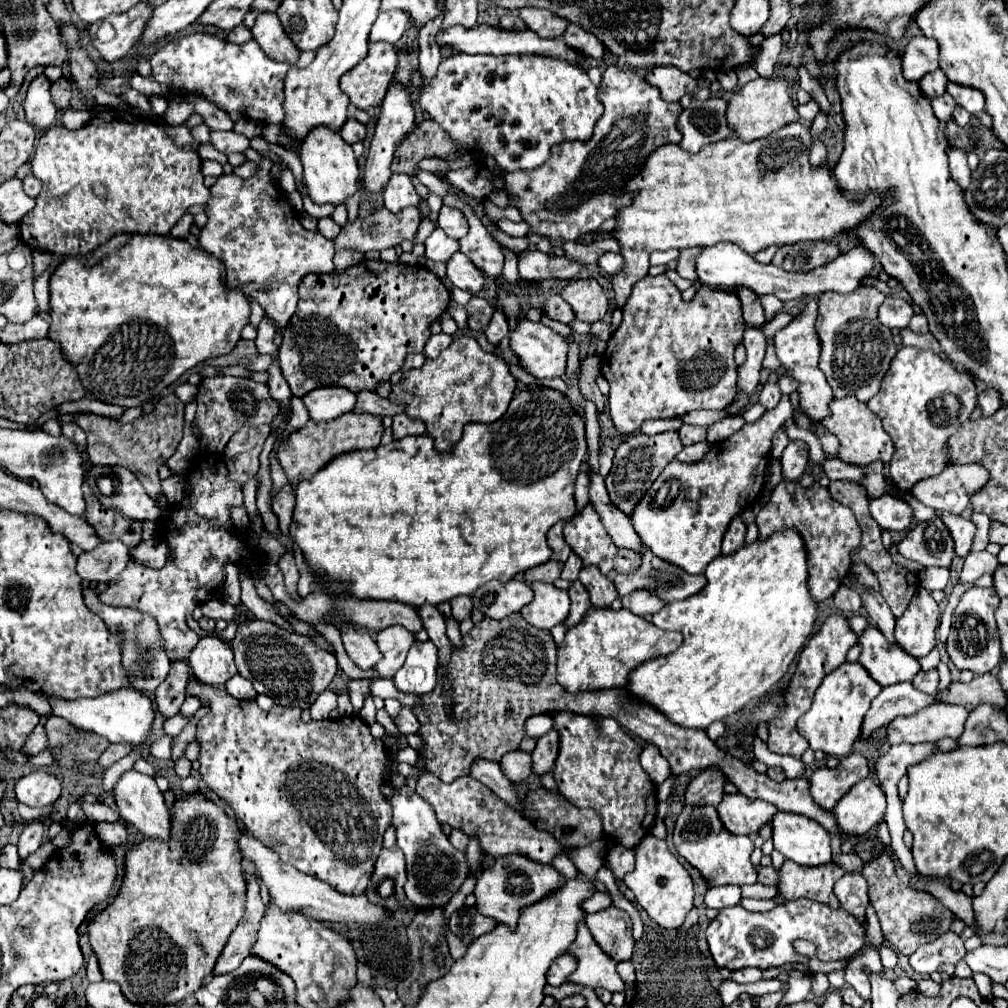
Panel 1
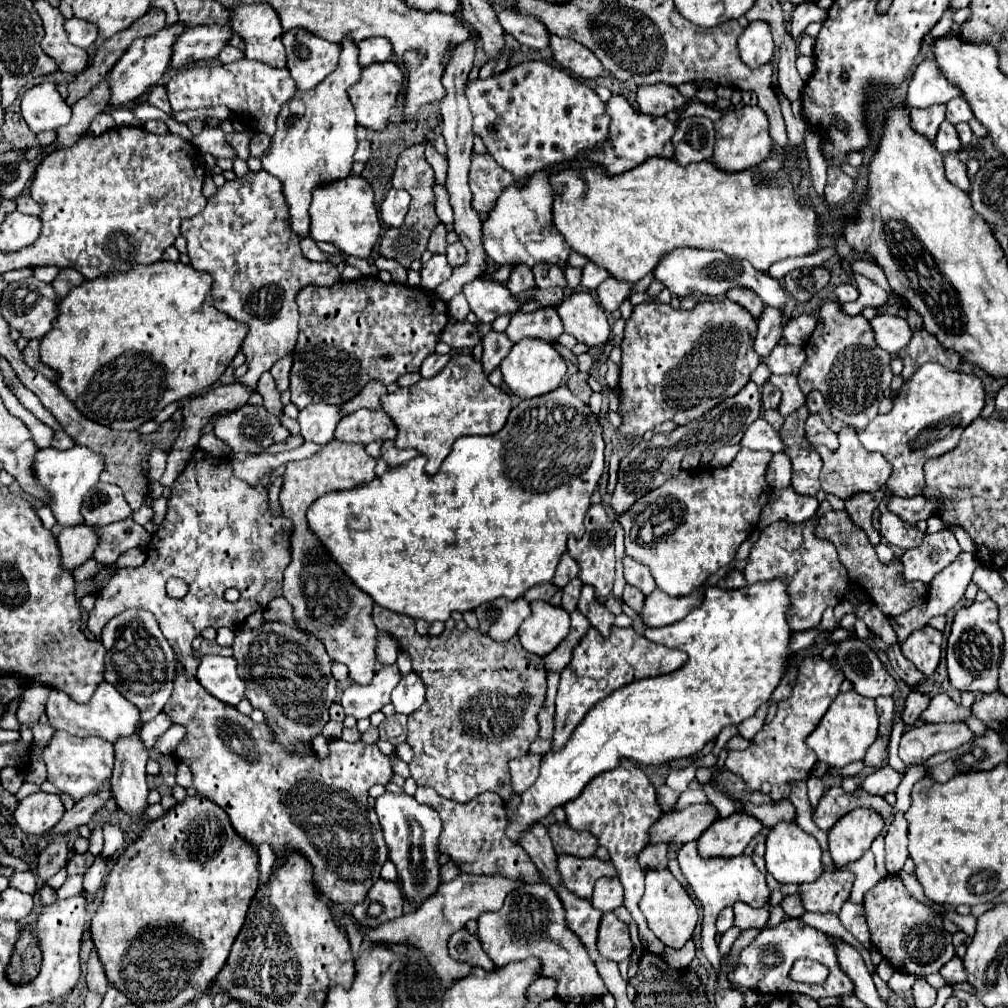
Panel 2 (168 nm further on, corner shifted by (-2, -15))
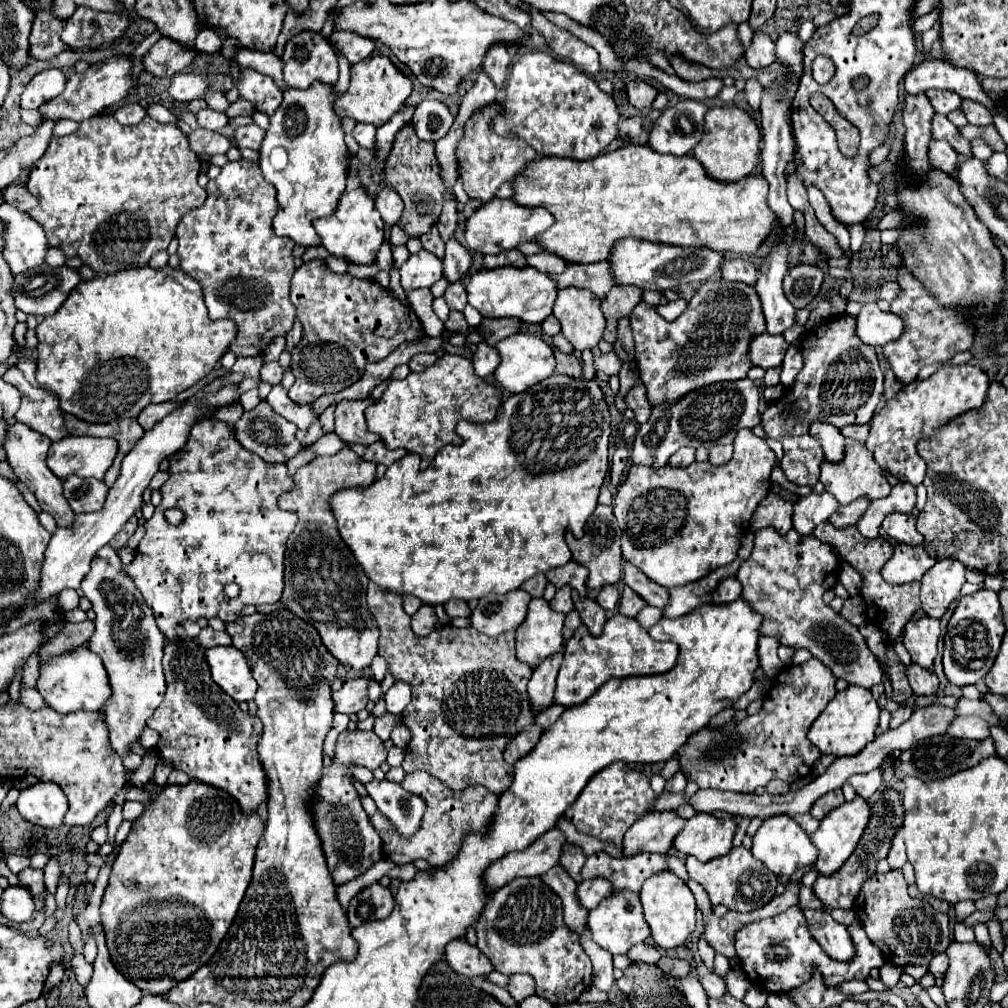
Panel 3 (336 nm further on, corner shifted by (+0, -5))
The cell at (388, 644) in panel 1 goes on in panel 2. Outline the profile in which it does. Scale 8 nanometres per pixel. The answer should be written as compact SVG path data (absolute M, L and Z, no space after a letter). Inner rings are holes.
M397 665L381 667L369 685L351 685L341 695L341 705L347 715L355 719L371 717L383 705L389 703L391 691L401 681Z

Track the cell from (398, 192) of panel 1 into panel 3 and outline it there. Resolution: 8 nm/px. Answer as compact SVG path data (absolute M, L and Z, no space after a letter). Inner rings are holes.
M385 187L375 199L375 207L387 225L395 225L403 211L403 199L393 187Z

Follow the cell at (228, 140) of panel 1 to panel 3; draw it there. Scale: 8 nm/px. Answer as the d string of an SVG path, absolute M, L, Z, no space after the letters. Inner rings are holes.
M207 107L197 113L197 123L201 129L207 129L207 131L223 131L223 127L227 125L227 117L225 113L219 113Z

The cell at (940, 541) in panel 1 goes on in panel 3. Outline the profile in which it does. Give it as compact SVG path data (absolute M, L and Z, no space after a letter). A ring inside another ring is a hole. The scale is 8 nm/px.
M897 545L893 557L885 563L883 569L883 577L885 581L893 583L893 585L901 585L901 583L909 583L915 579L921 579L925 575L925 571L929 571L935 565L935 557L929 555L929 551L925 549L925 545Z

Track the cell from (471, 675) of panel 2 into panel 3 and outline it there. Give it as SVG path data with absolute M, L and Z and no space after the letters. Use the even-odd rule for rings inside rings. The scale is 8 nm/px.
M369 583L367 605L381 631L379 655L387 659L389 671L395 679L403 679L413 685L413 699L403 711L403 723L411 731L411 755L405 755L403 769L407 773L427 771L453 791L469 785L485 785L489 791L501 795L513 783L513 767L503 761L503 751L507 743L521 733L521 729L535 723L527 693L527 683L533 669L529 669L523 661L517 661L515 631L489 637L477 633L473 625L465 629L443 625L427 637L417 637L411 633L411 617L403 611L401 597L379 589L375 583Z

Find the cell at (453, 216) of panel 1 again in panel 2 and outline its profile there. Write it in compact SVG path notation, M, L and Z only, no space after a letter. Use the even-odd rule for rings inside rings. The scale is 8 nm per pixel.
M453 243L447 247L447 261L451 267L461 267L467 261L467 249L463 243Z

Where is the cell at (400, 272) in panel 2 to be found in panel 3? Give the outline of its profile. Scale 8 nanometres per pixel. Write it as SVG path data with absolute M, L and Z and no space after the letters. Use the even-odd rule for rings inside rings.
M398 225L392 226L390 232L388 242L391 248L406 244L410 238L409 235L407 235L407 233L405 233L405 231L403 231Z

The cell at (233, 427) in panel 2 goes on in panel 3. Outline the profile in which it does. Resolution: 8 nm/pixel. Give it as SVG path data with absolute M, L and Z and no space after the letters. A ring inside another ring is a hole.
M261 401L255 409L245 411L241 415L241 419L235 423L237 441L245 449L263 457L267 463L285 463L289 457L297 455L303 449L303 445L295 439L295 431L297 431L297 427L293 423L285 421L283 417L277 417L277 413L273 413L273 409L269 409L267 401Z

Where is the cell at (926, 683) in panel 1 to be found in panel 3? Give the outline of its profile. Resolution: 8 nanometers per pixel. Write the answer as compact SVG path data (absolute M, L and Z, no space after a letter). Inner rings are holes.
M899 707L895 713L891 713L891 729L895 729L895 727L899 727L903 721L907 721L907 717L913 713L913 709L911 707Z

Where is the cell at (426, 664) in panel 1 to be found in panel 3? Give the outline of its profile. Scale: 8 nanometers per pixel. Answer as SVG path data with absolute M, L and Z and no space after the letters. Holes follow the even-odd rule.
M395 681L385 693L387 711L391 713L401 713L409 705L409 701L411 701L411 685L405 681Z

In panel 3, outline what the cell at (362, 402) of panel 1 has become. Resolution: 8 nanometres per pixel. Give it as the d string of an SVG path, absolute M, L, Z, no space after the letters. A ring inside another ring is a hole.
M373 399L367 401L341 401L335 407L335 433L339 439L347 445L363 443L371 445L379 437L375 433L369 433L365 423L365 409L373 403Z

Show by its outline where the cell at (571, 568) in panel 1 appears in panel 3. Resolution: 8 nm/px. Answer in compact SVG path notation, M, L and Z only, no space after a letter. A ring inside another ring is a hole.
M561 587L561 589L557 589L557 593L555 593L555 597L553 597L553 601L551 601L551 607L555 609L555 611L561 611L561 613L569 613L569 611L573 611L573 599L571 599L571 587Z

